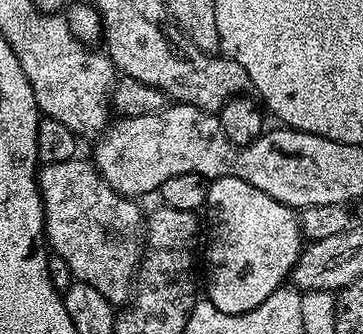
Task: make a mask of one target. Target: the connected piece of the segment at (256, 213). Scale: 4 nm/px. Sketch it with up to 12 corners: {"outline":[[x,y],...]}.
{"outline":[[241,177],[209,184],[207,300],[257,309],[300,257],[297,214]]}

